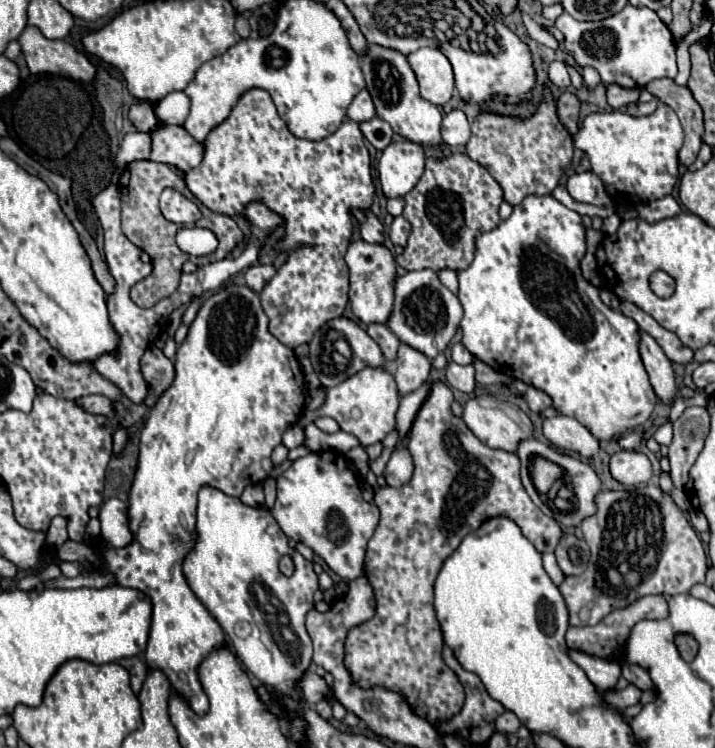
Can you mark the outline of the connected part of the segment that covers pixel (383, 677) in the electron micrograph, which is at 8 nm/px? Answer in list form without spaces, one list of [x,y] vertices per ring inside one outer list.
[[[433,381],[429,395],[409,431],[407,449],[411,451],[415,461],[415,473],[411,481],[399,489],[379,487],[375,491],[375,505],[381,511],[381,519],[373,537],[369,539],[363,571],[373,587],[377,609],[373,619],[349,629],[345,639],[345,667],[349,669],[349,675],[353,677],[357,687],[369,689],[379,685],[389,691],[401,693],[413,713],[429,721],[431,725],[437,725],[439,721],[449,721],[461,711],[465,701],[463,685],[441,659],[443,635],[433,611],[433,583],[443,561],[459,547],[461,539],[467,533],[479,529],[485,519],[497,515],[507,515],[509,519],[513,519],[539,553],[555,551],[561,539],[559,523],[547,517],[527,495],[519,479],[519,457],[515,453],[483,445],[467,429],[465,421],[451,413],[451,403],[451,389],[443,381]]]

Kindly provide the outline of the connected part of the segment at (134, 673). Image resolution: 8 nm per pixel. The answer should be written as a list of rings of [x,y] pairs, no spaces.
[[[127,657],[127,659],[121,659],[121,661],[117,661],[119,665],[123,665],[129,673],[131,673],[131,689],[133,689],[133,693],[137,695],[139,691],[141,691],[141,685],[143,685],[143,681],[145,681],[145,663],[143,663],[143,659],[141,657]]]

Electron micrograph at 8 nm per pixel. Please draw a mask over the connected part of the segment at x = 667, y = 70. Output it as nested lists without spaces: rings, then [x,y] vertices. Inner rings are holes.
[[[627,5],[621,13],[603,19],[603,21],[577,21],[569,13],[561,13],[555,21],[555,27],[565,35],[565,47],[573,53],[575,63],[579,67],[595,67],[601,75],[603,85],[617,83],[621,87],[643,87],[645,83],[661,77],[675,77],[677,75],[677,63],[675,63],[675,39],[669,33],[667,25],[657,17],[653,9],[645,7],[633,7]]]

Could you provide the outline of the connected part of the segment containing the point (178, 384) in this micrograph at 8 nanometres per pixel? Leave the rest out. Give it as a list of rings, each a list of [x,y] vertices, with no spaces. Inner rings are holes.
[[[229,283],[205,299],[185,341],[177,349],[173,361],[173,385],[161,393],[141,431],[139,465],[129,493],[129,529],[133,533],[133,543],[123,549],[101,547],[101,553],[107,559],[105,569],[117,577],[117,583],[143,591],[153,599],[153,621],[145,649],[147,667],[165,669],[175,693],[179,693],[197,715],[209,711],[209,701],[199,683],[197,667],[211,651],[227,647],[221,625],[217,625],[215,617],[189,589],[181,569],[185,555],[195,543],[197,491],[203,485],[211,485],[227,495],[239,497],[247,485],[263,481],[273,469],[271,451],[281,443],[281,435],[295,425],[305,407],[307,389],[301,365],[293,349],[281,345],[269,333],[267,323],[259,295],[247,285]]]

